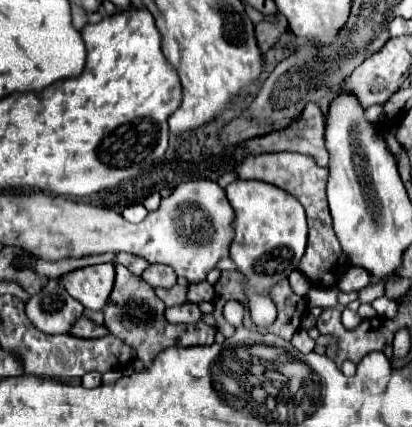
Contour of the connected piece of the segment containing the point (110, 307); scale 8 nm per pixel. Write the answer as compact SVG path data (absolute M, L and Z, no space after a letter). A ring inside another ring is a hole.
M116 264L116 282L110 298L104 306L104 326L122 342L130 344L136 350L136 356L150 366L152 360L168 346L202 346L214 344L216 328L208 326L206 322L196 324L170 324L164 318L166 304L154 294L154 288L148 286L140 276L132 274L126 266Z

